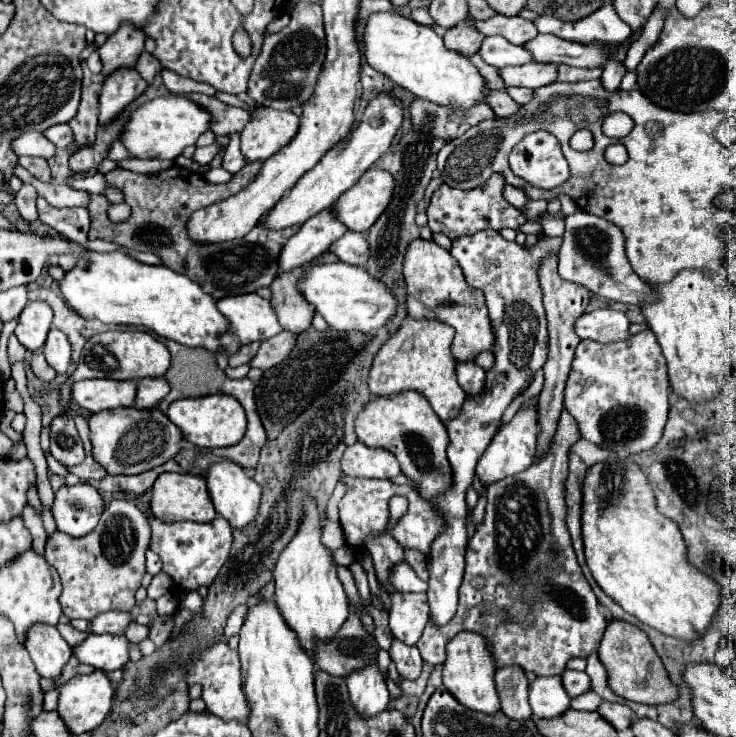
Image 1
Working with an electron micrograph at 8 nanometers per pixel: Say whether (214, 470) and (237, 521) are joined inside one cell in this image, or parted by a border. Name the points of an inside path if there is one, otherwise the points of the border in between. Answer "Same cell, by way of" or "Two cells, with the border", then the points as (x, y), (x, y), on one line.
Same cell, by way of (230, 486), (239, 519)

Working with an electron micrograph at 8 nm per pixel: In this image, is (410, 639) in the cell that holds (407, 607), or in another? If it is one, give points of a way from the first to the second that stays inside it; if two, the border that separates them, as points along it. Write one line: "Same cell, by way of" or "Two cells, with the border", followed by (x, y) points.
Same cell, by way of (406, 623)

